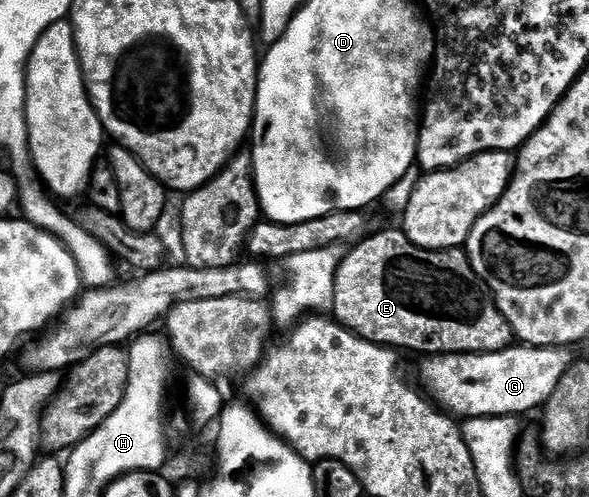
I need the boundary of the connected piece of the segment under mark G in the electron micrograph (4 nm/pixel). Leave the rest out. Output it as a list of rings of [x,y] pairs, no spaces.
[[[510,345],[503,351],[487,351],[484,355],[430,355],[422,358],[421,379],[425,382],[428,398],[438,408],[457,417],[487,419],[495,415],[521,417],[524,411],[544,408],[549,402],[555,385],[571,362],[564,350],[555,347],[531,347],[528,345]]]

